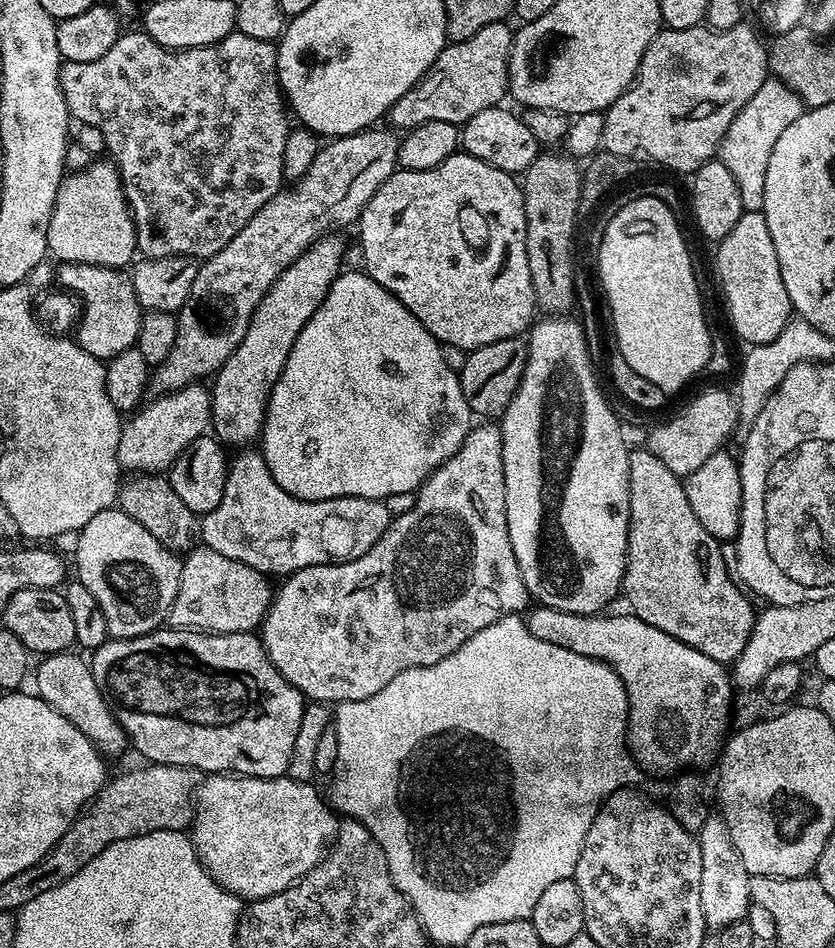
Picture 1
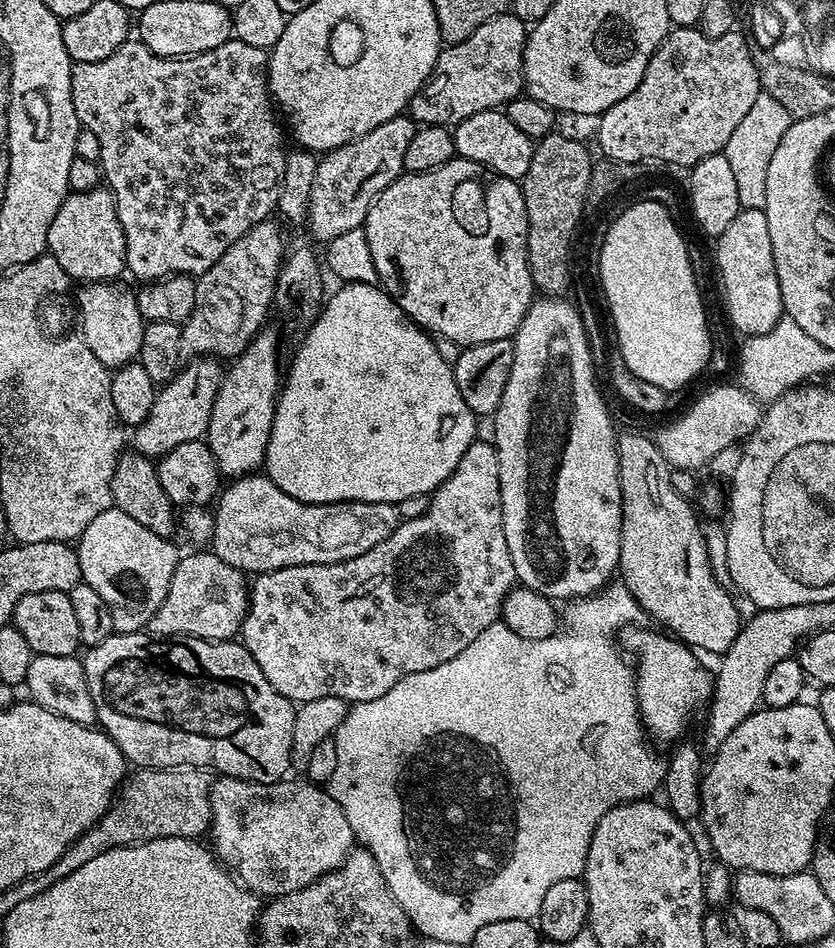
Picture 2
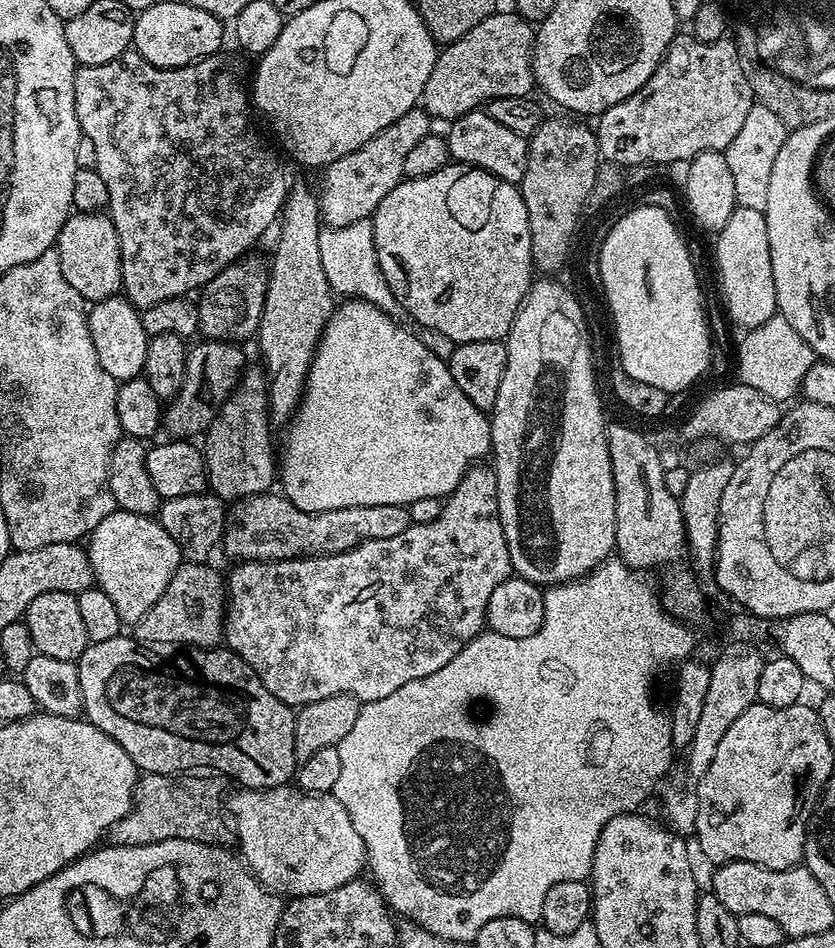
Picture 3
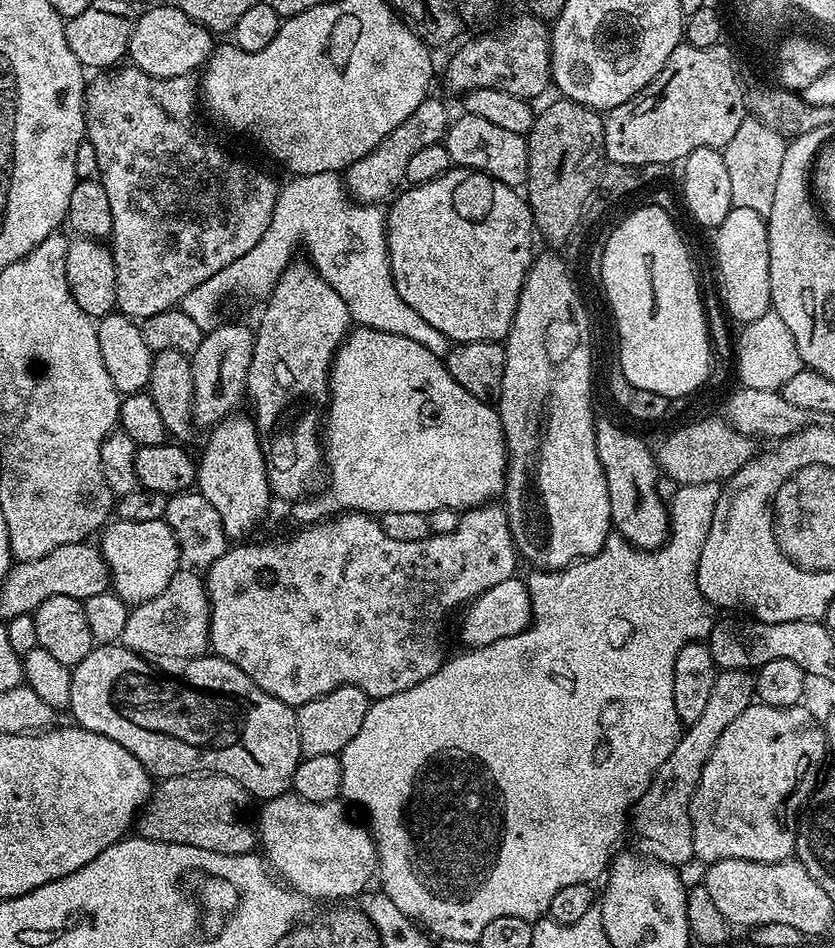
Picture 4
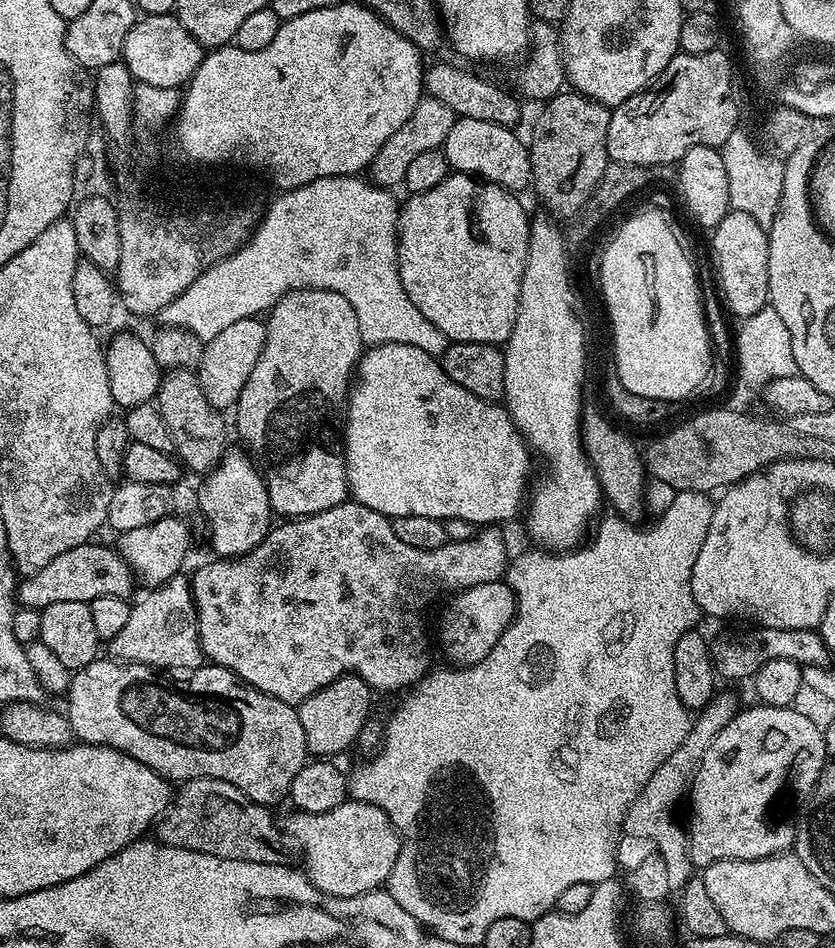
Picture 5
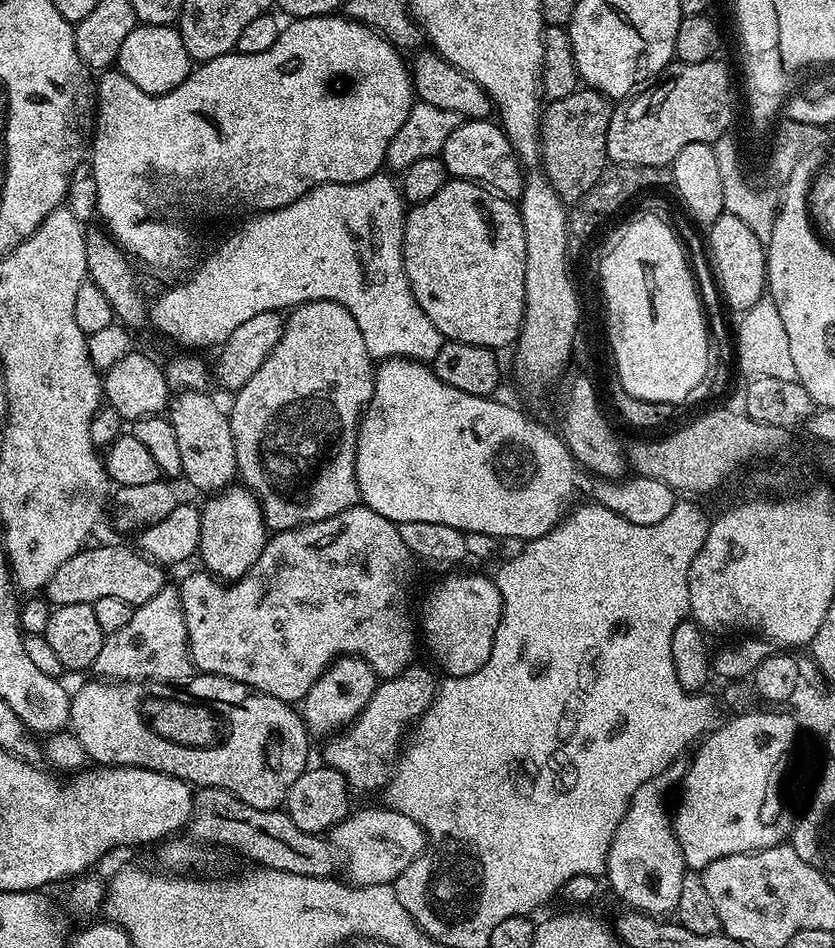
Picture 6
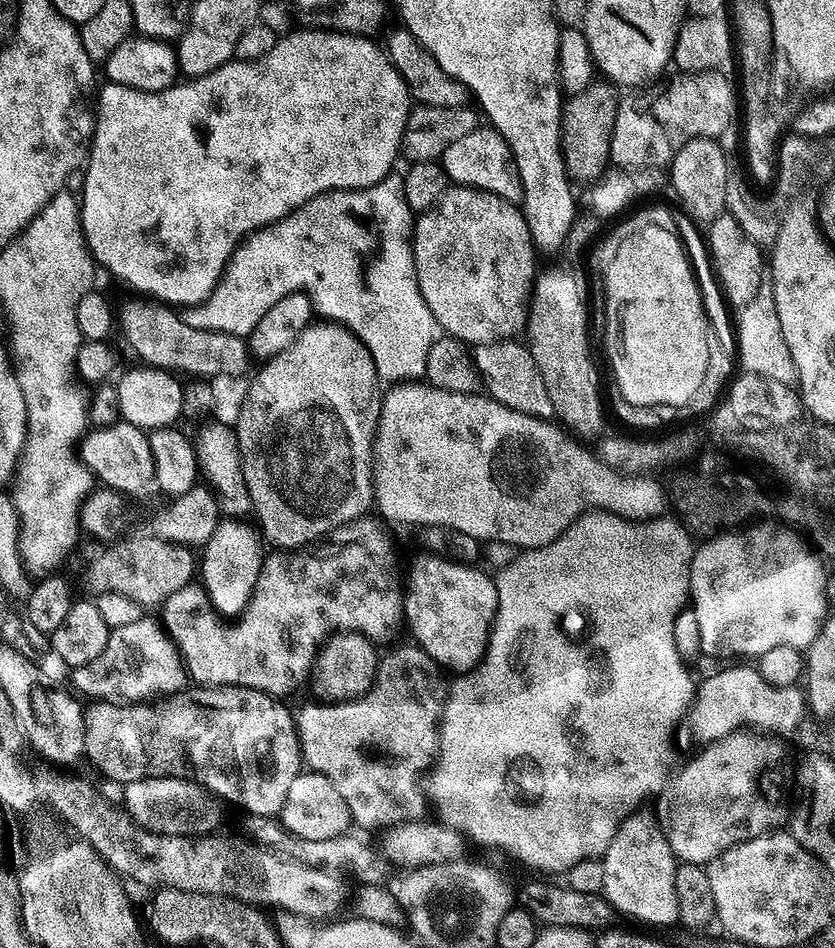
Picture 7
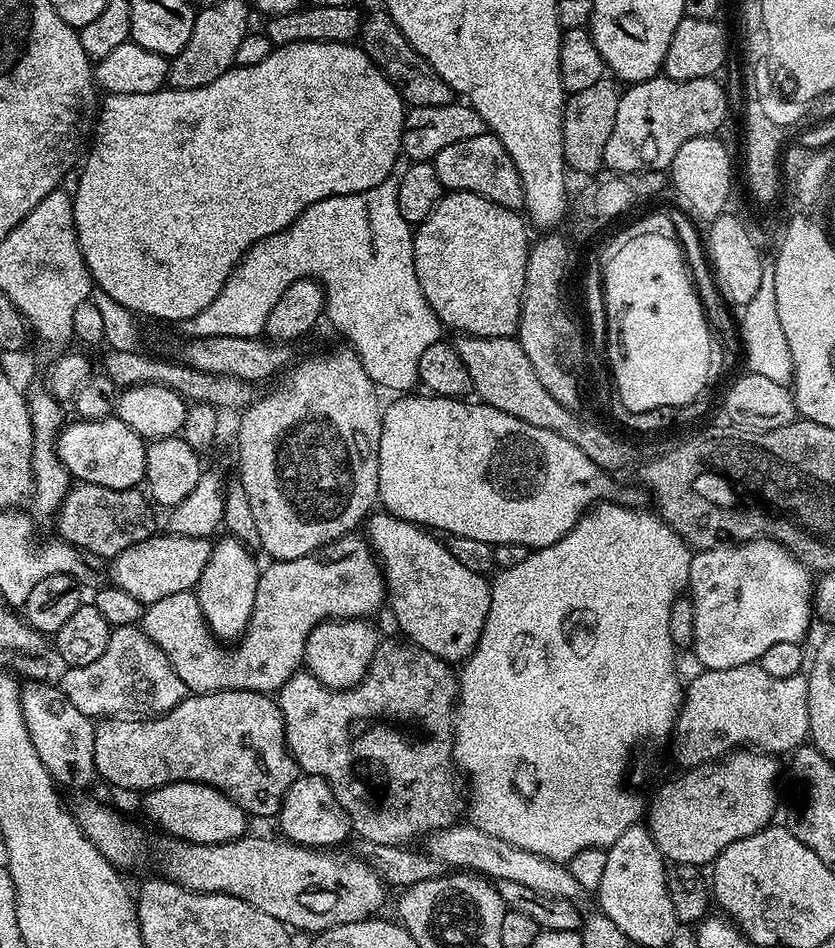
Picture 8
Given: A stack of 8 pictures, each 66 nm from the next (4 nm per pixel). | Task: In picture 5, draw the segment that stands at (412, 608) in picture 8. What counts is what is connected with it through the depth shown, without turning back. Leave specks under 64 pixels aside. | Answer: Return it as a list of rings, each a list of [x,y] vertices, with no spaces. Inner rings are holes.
[[[495,580],[482,586],[470,586],[455,593],[449,600],[452,601],[440,620],[440,648],[449,665],[469,668],[482,662],[482,658],[494,650],[498,638],[502,638],[502,634],[512,625],[516,616],[516,594],[504,580]]]

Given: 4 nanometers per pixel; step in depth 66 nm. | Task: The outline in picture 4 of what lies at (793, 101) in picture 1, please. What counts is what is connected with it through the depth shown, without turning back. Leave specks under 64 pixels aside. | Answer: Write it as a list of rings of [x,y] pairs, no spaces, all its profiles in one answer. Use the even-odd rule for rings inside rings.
[[[746,118],[734,138],[722,150],[726,170],[730,173],[730,198],[735,206],[748,209],[768,217],[774,206],[774,190],[778,186],[778,169],[782,167],[782,157],[786,154],[788,140],[780,132],[755,118]]]

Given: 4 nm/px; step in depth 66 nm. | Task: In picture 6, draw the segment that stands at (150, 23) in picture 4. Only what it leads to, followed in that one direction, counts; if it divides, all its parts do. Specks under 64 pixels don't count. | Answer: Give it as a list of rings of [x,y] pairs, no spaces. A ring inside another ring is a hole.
[[[137,23],[136,28],[130,30],[126,42],[122,42],[122,50],[118,50],[115,67],[126,74],[126,78],[130,78],[130,82],[134,82],[138,90],[148,96],[161,96],[175,90],[188,77],[194,62],[188,56],[179,27],[171,24]]]

